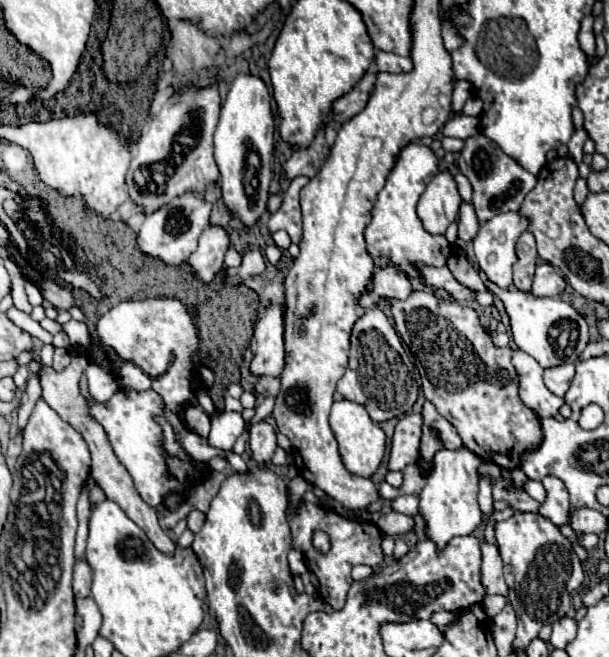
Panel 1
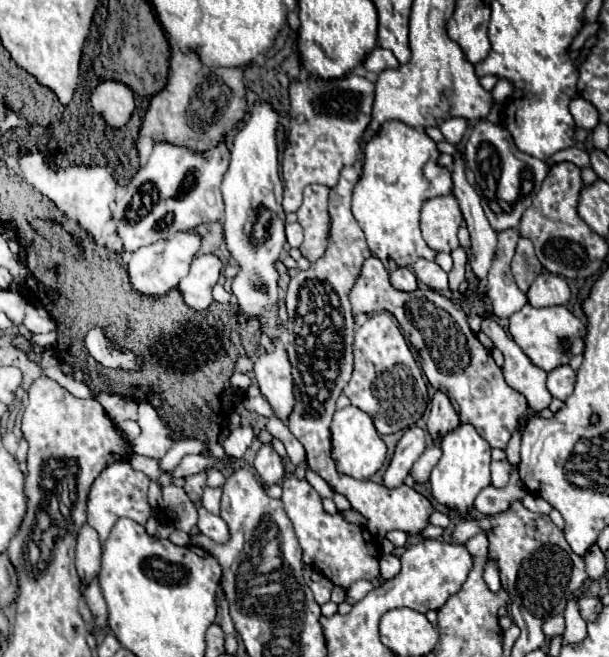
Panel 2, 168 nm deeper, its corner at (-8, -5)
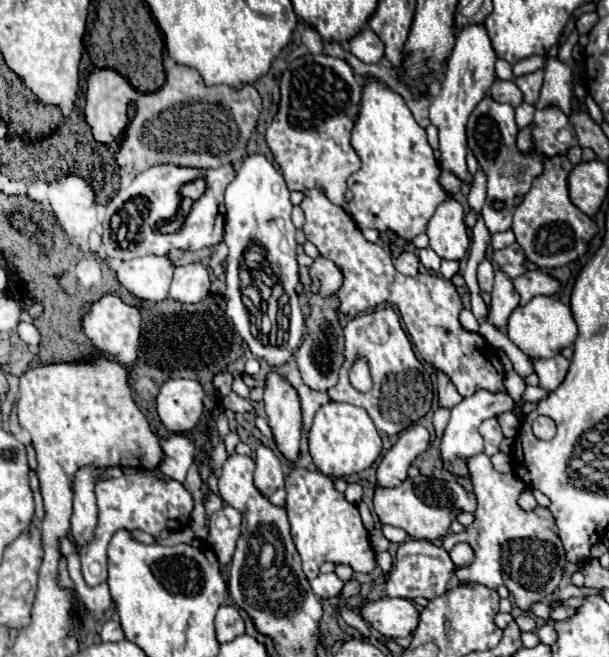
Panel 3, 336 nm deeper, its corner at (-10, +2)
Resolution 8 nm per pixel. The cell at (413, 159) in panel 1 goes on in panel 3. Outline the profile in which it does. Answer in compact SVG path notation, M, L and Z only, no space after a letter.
M368 80L364 84L362 110L352 130L352 146L362 160L362 168L348 178L348 188L354 192L354 198L348 202L346 212L352 216L352 220L360 230L376 228L380 234L390 230L396 234L396 240L392 244L400 250L408 250L412 238L426 232L426 224L436 206L448 198L448 192L440 184L442 170L426 140L426 130L418 126L418 122L414 120L412 112L408 110L400 94L388 90L378 80Z

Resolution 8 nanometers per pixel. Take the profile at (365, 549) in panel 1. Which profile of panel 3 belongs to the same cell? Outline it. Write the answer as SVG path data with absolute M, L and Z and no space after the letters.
M292 468L286 476L286 510L292 524L292 538L308 578L318 576L320 562L346 564L354 572L372 572L376 568L376 554L370 546L368 530L362 524L358 508L346 502L344 494L336 492L326 474Z

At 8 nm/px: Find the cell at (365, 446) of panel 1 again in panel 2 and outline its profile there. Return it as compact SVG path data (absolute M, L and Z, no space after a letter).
M350 405L342 411L336 411L332 425L330 425L330 433L332 433L332 439L330 439L332 459L336 463L338 473L354 477L354 479L370 479L384 465L386 445L380 439L380 435L376 433L372 419L358 407Z

